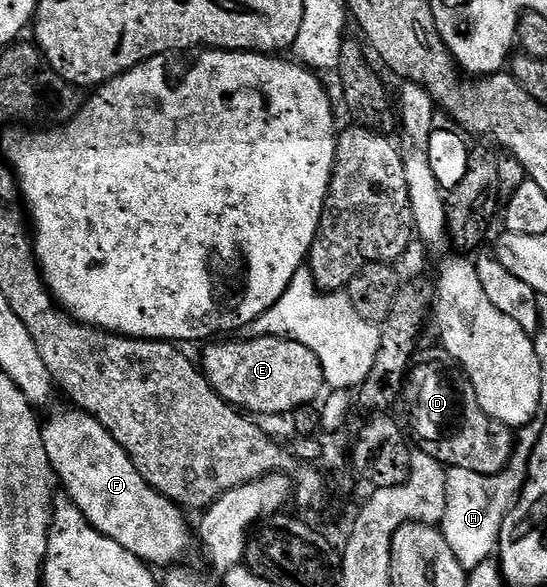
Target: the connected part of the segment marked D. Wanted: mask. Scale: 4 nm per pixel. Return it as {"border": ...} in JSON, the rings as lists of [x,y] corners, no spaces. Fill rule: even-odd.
{"border":[[[448,358],[440,359],[429,360],[421,365],[418,363],[410,371],[403,389],[404,403],[409,403],[409,424],[413,427],[412,439],[415,444],[417,439],[416,447],[445,465],[446,469],[471,470],[480,476],[490,476],[503,470],[509,457],[513,455],[514,433],[503,430],[503,425],[498,420],[491,419],[483,411],[477,401],[475,390],[469,387],[469,382],[460,367]]]}

